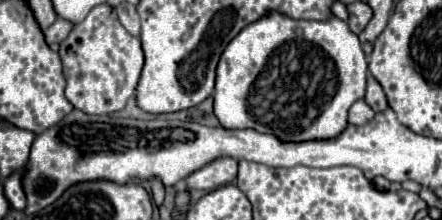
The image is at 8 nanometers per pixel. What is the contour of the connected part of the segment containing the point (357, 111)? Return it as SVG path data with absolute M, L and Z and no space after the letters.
M355 102L349 110L349 124L355 124L355 126L363 126L367 124L371 118L375 116L375 112L369 108L367 102Z

